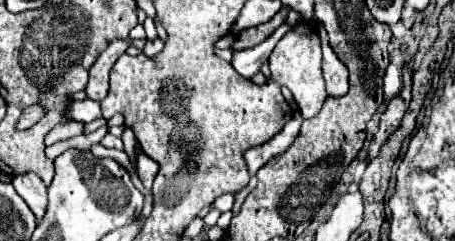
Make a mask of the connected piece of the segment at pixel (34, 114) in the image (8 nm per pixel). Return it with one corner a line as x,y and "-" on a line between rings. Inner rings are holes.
29,106
29,108
23,110
23,114
21,114
19,122
17,122
17,128
19,128
19,130
27,130
27,128
31,128
37,120
41,120
41,116
45,116
45,114
47,114
47,112
45,112
43,106

